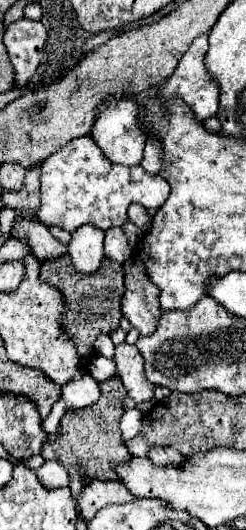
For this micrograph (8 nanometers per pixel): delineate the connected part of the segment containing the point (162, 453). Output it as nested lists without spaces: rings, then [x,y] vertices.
[[[166,446],[166,448],[150,448],[148,452],[148,458],[154,462],[154,464],[162,464],[162,466],[168,466],[168,464],[182,464],[182,454],[178,454],[174,448]]]

